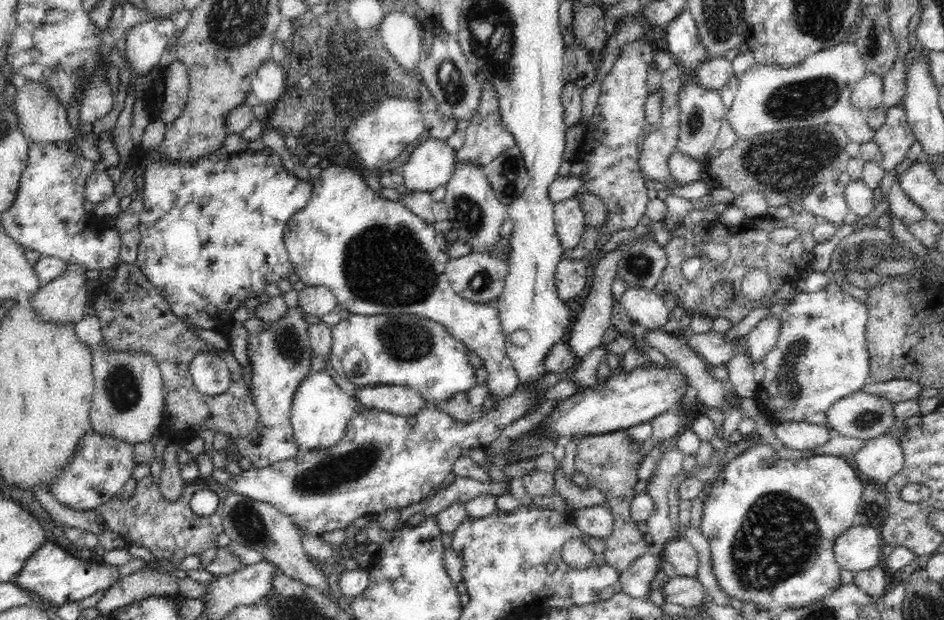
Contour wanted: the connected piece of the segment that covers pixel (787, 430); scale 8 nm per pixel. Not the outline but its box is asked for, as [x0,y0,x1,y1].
[773,422,832,450]

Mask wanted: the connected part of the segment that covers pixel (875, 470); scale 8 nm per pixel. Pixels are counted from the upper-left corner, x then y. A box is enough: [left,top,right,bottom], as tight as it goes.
[851,435,904,485]

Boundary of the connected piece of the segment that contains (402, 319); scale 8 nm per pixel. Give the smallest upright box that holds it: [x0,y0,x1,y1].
[330,313,477,401]

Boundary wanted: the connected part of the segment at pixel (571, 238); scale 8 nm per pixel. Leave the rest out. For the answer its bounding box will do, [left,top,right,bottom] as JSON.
[554,195,588,251]

